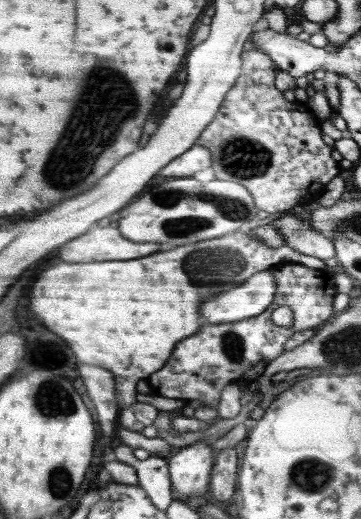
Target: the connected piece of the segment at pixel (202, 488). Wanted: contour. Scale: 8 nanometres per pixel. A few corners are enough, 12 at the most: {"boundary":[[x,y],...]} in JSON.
{"boundary":[[212,445],[177,447],[167,458],[177,496],[208,495]]}

